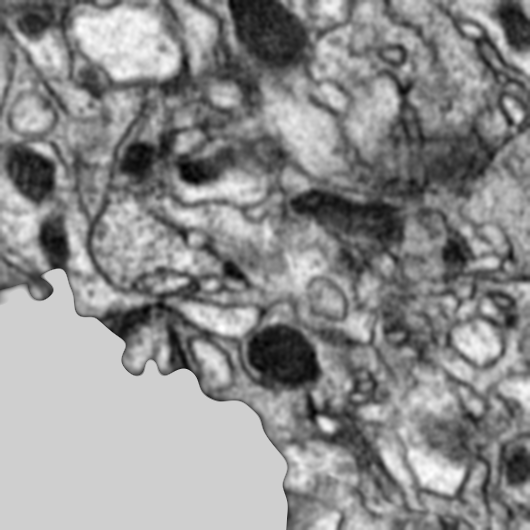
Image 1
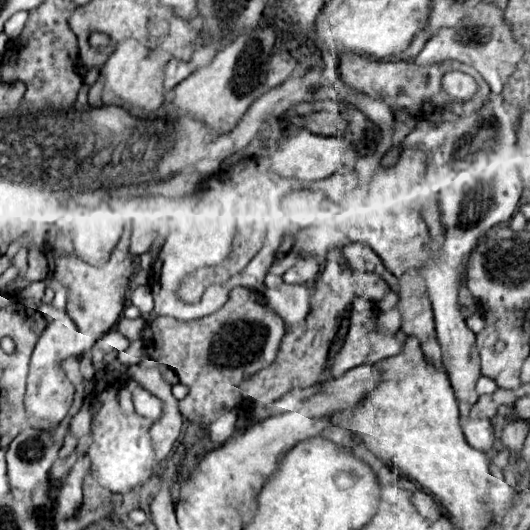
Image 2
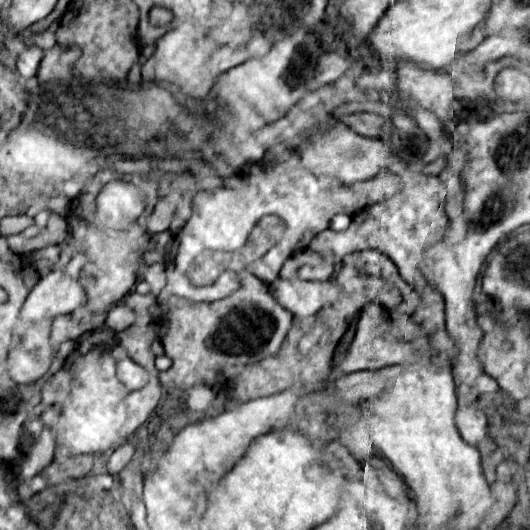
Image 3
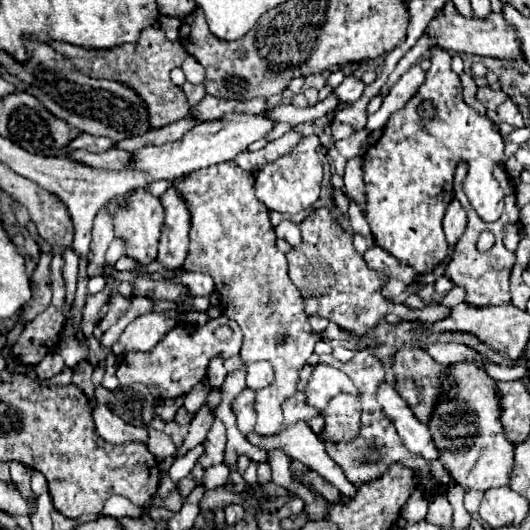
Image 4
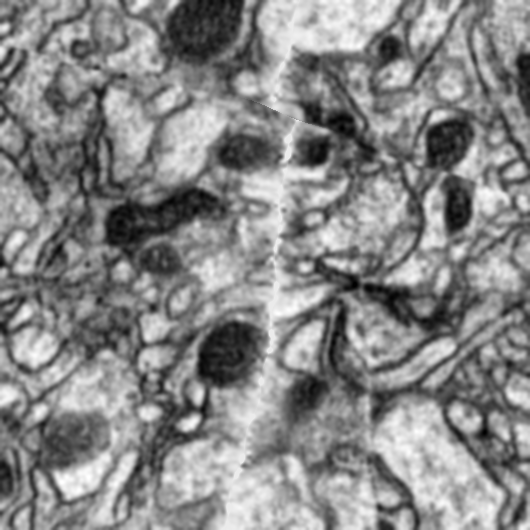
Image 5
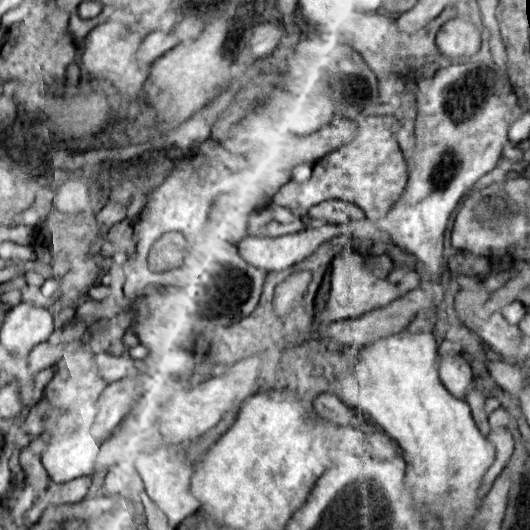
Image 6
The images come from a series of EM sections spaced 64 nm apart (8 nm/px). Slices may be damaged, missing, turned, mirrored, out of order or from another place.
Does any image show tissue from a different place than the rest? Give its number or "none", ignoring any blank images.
4

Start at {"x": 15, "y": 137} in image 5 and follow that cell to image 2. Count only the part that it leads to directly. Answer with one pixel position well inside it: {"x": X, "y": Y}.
{"x": 2, "y": 100}

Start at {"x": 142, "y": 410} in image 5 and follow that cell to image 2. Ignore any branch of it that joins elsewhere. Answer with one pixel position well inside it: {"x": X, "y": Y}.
{"x": 149, "y": 405}

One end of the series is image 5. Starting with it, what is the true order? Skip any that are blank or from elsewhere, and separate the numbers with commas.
5, 1, 6, 3, 2

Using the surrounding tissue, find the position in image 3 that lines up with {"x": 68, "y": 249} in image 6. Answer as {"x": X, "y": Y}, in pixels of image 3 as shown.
{"x": 107, "y": 253}

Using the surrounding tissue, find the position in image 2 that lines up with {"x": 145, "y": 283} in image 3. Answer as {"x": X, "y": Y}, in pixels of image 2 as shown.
{"x": 133, "y": 308}

